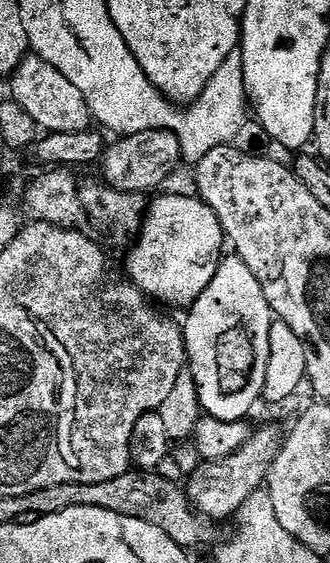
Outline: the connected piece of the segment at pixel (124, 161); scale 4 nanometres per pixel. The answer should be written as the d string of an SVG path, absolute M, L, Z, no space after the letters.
M144 130L144 134L119 136L115 144L105 149L100 161L101 179L110 188L120 192L153 193L183 163L180 144L176 142L176 134L168 130Z

